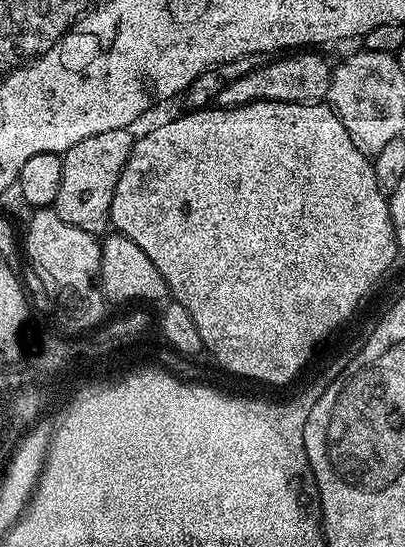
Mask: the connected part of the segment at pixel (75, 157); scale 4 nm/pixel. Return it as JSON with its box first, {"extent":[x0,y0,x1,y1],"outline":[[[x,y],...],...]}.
{"extent":[53,129,136,237],"outline":[[[109,129],[109,133],[85,137],[85,141],[77,141],[77,145],[62,152],[61,189],[57,189],[53,204],[53,210],[59,214],[61,221],[96,237],[108,230],[113,193],[136,141],[136,136],[131,134],[128,129]]]}

